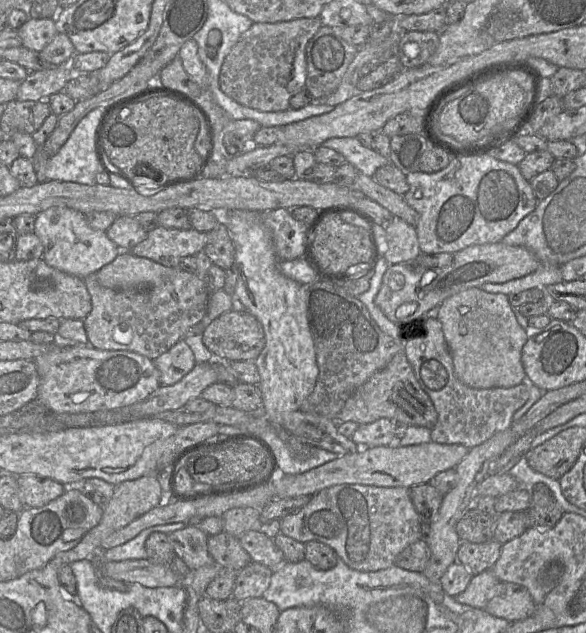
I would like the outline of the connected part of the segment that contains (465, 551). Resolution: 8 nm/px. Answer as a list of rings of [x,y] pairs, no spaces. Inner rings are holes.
[[[494,540],[481,544],[461,541],[457,562],[464,565],[471,574],[479,574],[494,567],[500,556],[501,546]]]

